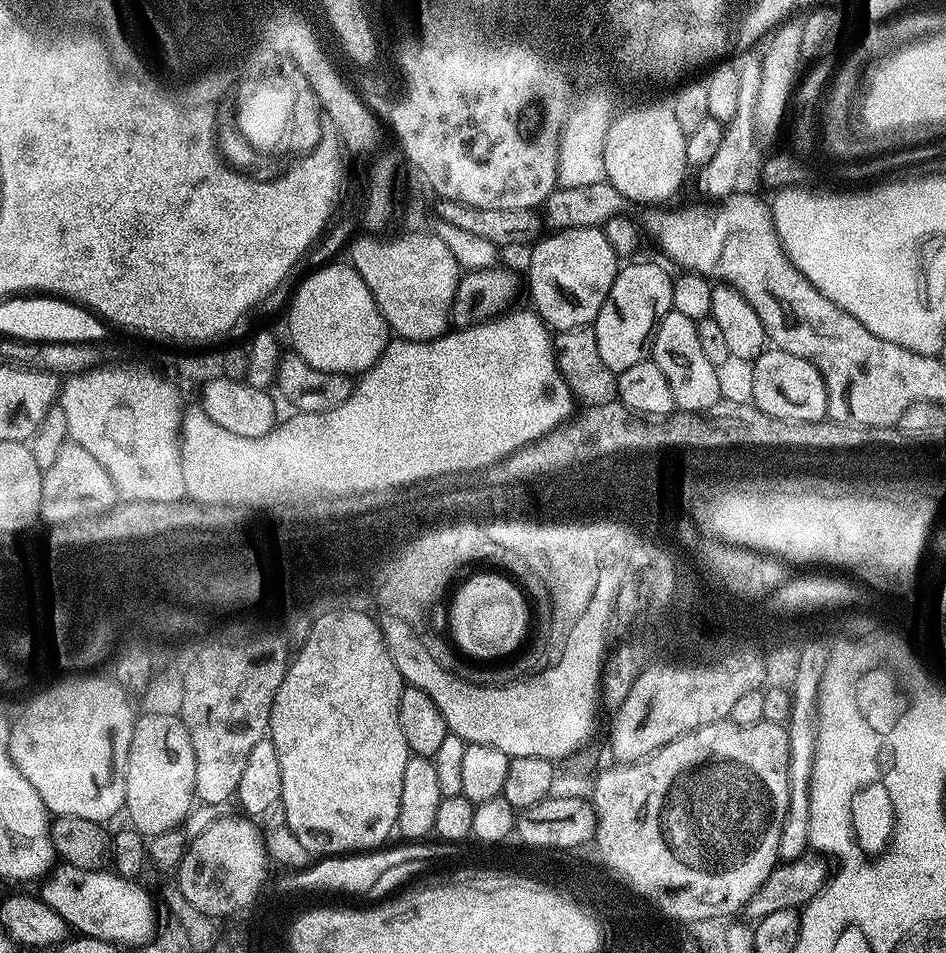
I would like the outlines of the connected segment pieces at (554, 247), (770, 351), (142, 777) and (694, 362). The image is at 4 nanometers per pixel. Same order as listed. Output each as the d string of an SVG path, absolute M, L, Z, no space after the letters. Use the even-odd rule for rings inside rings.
M603 227L571 228L548 234L528 256L528 292L537 316L556 332L589 326L595 321L602 302L614 286L618 257L606 238Z
M772 346L756 357L753 365L753 392L751 401L769 416L786 420L824 420L828 416L828 387L820 371L798 354L786 354Z
M148 714L141 715L136 721L136 730L132 735L132 746L128 751L128 773L126 778L126 816L130 819L131 827L145 837L151 838L169 832L170 829L183 825L184 815L192 808L192 800L196 794L196 758L194 746L179 715Z
M676 311L665 314L656 327L656 337L652 339L650 359L666 374L666 382L670 382L670 390L674 394L676 408L681 412L711 413L716 403L721 403L717 365L706 358L702 346L698 342L697 321Z

